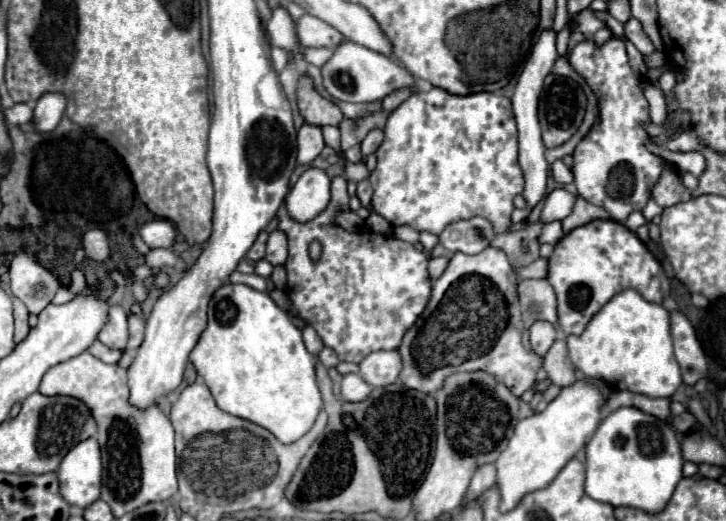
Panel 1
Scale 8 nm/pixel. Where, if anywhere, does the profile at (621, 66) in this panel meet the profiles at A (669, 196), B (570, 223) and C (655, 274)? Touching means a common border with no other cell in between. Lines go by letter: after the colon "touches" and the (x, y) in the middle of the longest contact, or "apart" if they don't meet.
A: touches (658, 180)
B: touches (595, 204)
C: touches (616, 220)

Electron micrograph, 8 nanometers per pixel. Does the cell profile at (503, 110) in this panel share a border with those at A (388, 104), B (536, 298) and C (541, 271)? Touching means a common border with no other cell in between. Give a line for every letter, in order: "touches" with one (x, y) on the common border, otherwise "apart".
A: touches (401, 103)
B: apart
C: apart

